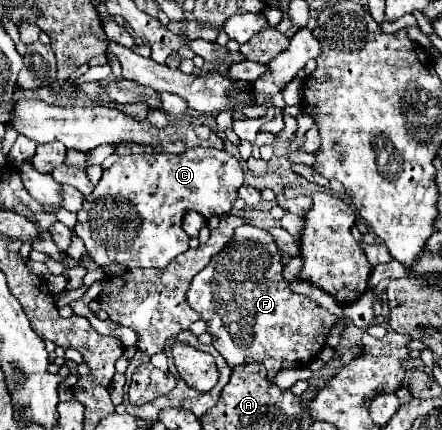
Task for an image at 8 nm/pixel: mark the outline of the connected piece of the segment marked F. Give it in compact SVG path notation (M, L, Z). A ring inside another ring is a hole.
M242 225L236 229L236 237L194 277L194 283L188 289L188 303L202 315L202 321L206 321L212 345L228 365L262 363L268 369L268 381L274 381L280 371L306 367L318 357L326 345L330 327L336 323L336 315L330 315L314 301L290 291L288 283L282 279L282 257L270 251L270 243L272 237L268 237L268 231L264 229L254 225Z

